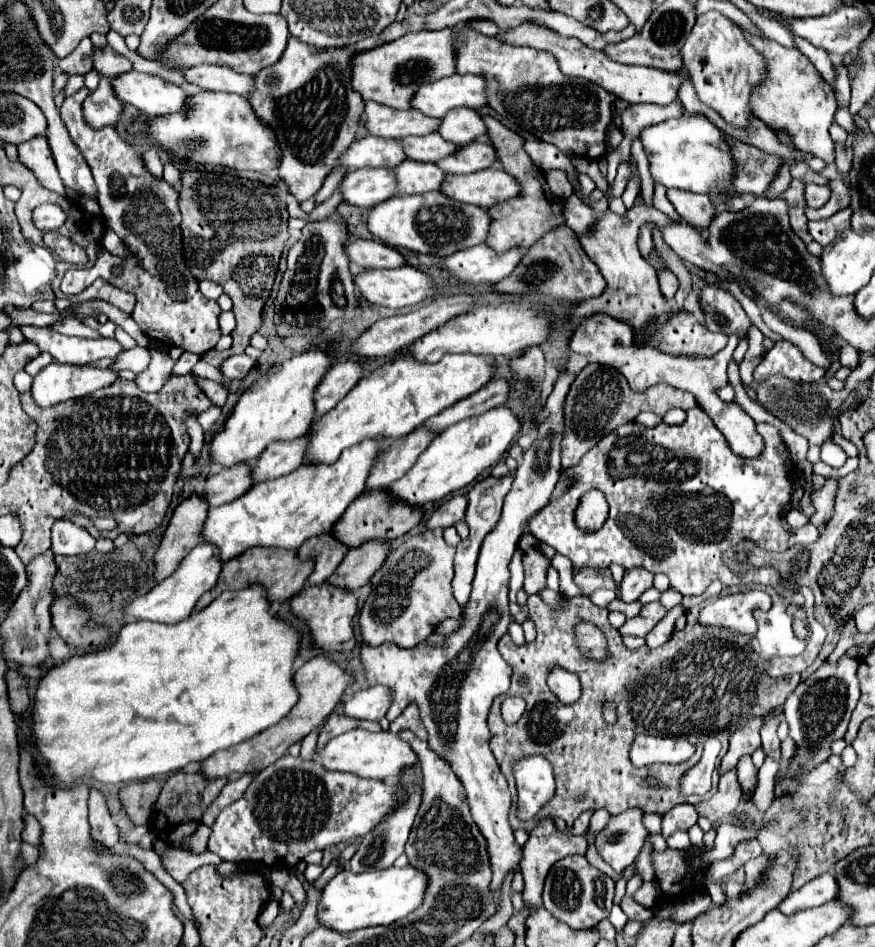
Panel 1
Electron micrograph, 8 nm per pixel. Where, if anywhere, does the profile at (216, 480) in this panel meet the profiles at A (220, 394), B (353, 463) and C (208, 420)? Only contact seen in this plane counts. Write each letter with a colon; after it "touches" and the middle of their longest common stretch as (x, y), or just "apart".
A: apart
B: touches (233, 499)
C: apart

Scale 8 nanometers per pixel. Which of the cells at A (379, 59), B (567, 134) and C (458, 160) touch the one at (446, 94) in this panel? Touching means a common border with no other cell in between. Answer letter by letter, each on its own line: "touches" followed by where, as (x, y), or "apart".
A: touches (427, 83)
B: touches (485, 80)
C: apart

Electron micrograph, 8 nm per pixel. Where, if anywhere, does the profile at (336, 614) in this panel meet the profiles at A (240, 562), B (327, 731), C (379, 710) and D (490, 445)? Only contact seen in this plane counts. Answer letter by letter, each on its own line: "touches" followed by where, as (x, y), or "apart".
A: touches (297, 591)
B: apart
C: apart
D: apart

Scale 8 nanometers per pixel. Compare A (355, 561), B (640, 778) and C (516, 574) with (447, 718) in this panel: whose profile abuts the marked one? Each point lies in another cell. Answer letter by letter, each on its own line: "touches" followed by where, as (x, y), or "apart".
A: apart
B: touches (490, 708)
C: touches (509, 574)

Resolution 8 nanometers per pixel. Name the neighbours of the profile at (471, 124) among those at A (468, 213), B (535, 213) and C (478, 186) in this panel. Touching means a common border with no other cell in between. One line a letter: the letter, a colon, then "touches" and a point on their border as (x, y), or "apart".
A: apart
B: touches (485, 124)
C: apart

